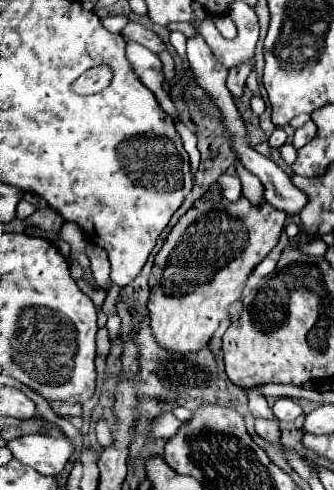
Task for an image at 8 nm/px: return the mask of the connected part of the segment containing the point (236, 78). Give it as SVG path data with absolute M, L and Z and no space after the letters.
M250 61L250 63L246 63L246 65L240 65L240 67L236 67L236 69L230 71L230 75L228 75L228 83L226 83L226 85L228 85L230 93L232 93L232 99L240 99L240 97L244 95L246 77L248 77L248 73L250 73L252 63L254 63L254 61Z

